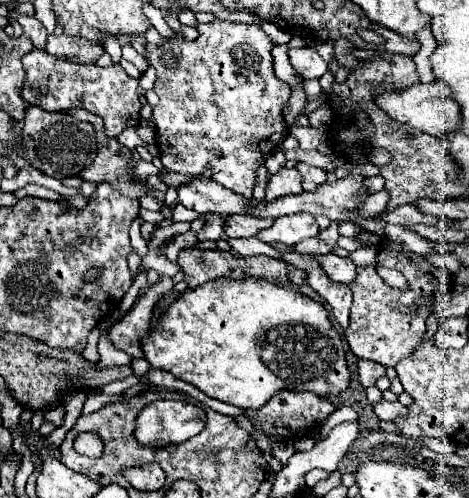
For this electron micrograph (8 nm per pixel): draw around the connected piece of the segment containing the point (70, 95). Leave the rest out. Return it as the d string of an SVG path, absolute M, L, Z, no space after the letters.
M33 48L33 52L23 56L25 84L21 90L23 100L33 106L41 106L47 112L63 112L65 108L85 108L103 118L103 132L111 138L117 138L125 128L139 126L141 100L137 96L137 80L127 76L119 64L109 68L85 66L75 62L63 62L45 50Z

